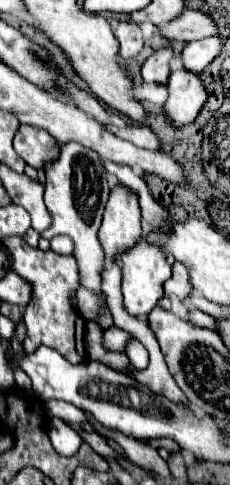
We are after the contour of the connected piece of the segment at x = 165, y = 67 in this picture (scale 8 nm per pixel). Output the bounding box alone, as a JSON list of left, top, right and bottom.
[142,46,174,84]

